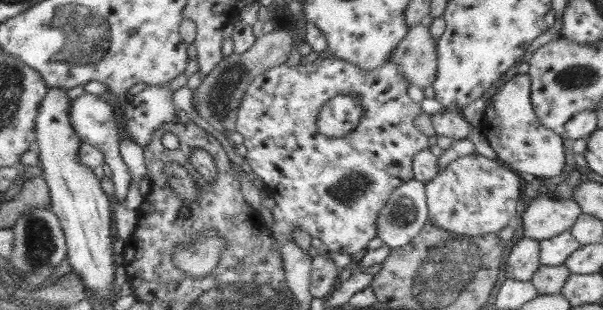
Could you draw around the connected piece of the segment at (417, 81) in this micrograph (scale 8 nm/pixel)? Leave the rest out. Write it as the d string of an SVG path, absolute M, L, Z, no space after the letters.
M416 24L395 46L390 60L400 66L403 76L415 86L432 86L437 74L437 39L433 40L429 27Z

